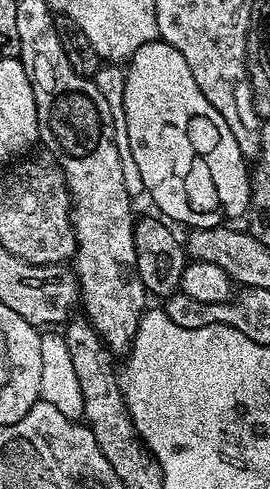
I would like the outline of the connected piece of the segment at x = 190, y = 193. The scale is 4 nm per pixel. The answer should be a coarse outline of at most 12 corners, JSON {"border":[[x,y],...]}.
{"border":[[184,54],[124,71],[124,142],[175,225],[245,217],[251,169]]}

